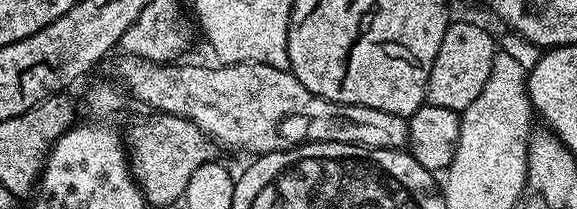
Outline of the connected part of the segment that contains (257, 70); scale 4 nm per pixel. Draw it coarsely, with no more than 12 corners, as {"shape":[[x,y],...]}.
{"shape":[[120,55],[123,88],[259,155],[407,146],[407,117],[306,91],[288,69]]}

